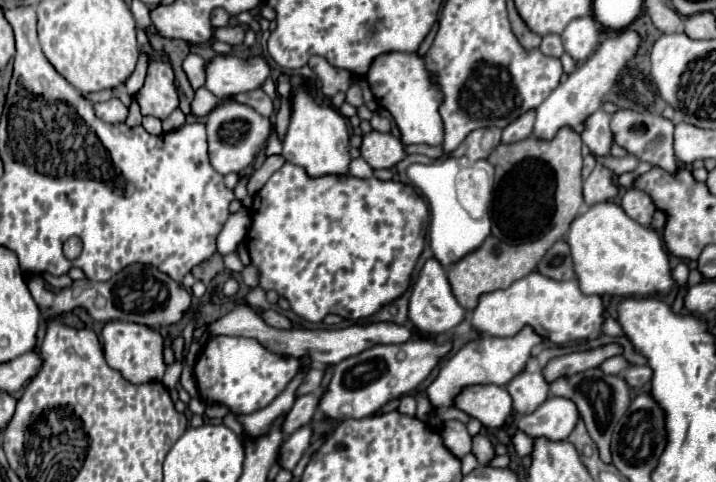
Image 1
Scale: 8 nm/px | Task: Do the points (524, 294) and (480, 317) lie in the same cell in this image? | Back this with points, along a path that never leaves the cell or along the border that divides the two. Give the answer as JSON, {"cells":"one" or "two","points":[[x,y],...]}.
{"cells":"one","points":[[482,318]]}

